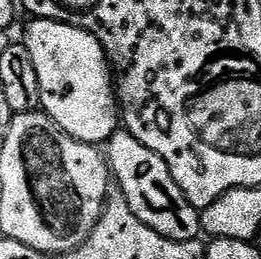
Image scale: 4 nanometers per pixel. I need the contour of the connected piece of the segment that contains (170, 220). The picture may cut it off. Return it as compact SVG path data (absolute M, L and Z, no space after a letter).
M115 131L110 140L105 142L104 156L110 166L113 184L117 192L128 203L132 215L140 219L152 231L164 235L173 241L196 241L202 233L202 214L184 199L184 191L172 179L172 171L168 171L168 163L156 155L156 151L148 151L140 139L131 133Z

